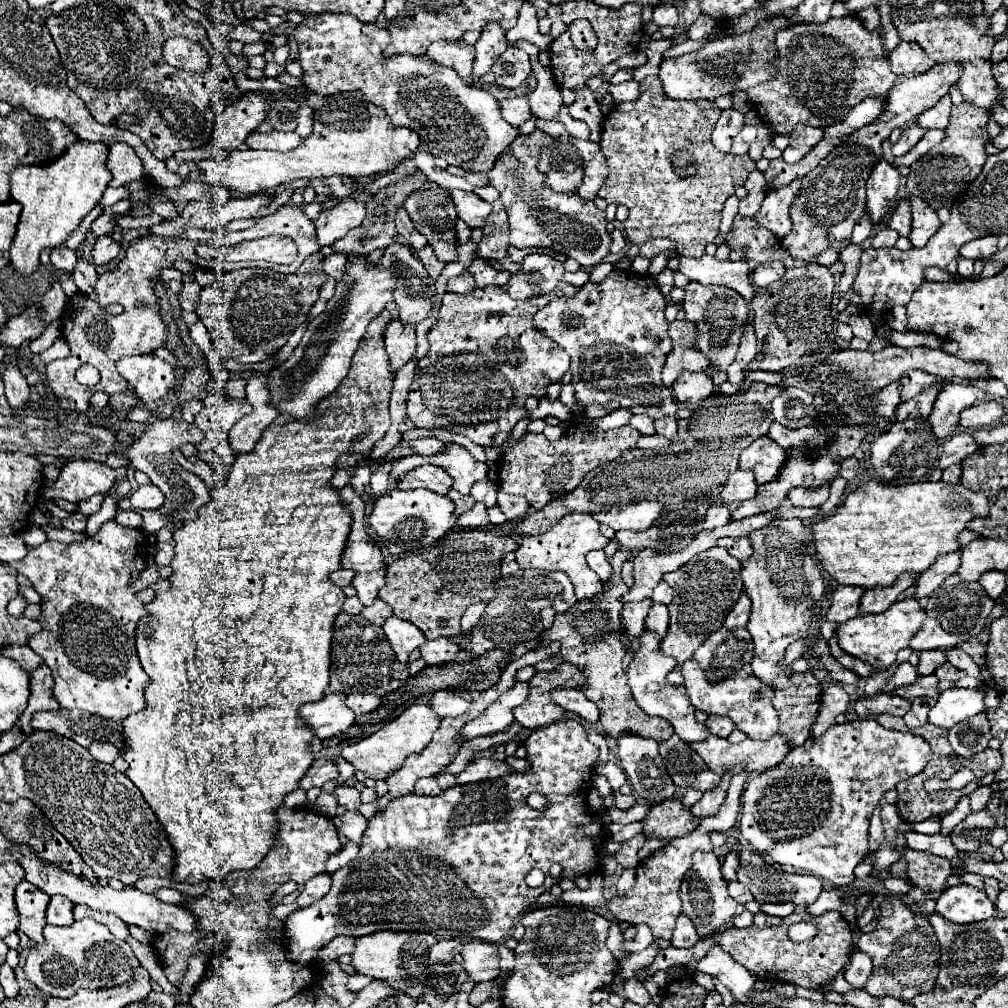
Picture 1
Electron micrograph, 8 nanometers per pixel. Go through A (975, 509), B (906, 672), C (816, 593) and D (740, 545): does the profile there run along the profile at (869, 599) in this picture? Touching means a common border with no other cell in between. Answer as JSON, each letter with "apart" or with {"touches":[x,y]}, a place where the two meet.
{"A":{"touches":[893,583]},"B":"apart","C":"apart","D":"apart"}

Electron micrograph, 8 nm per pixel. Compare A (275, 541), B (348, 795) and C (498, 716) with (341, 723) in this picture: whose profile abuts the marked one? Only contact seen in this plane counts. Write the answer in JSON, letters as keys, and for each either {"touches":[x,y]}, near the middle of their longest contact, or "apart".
{"A":{"touches":[305,721]},"B":"apart","C":"apart"}

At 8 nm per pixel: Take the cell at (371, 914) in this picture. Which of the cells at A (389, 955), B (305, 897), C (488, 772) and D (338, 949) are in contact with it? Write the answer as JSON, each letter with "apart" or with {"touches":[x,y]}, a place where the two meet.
{"A":{"touches":[400,931]},"B":{"touches":[321,897]},"C":{"touches":[487,779]},"D":{"touches":[332,939]}}

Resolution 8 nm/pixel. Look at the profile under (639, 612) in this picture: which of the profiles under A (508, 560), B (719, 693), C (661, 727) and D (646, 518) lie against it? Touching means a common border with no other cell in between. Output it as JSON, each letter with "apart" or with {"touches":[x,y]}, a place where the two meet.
{"A":"apart","B":"apart","C":{"touches":[620,621]},"D":"apart"}

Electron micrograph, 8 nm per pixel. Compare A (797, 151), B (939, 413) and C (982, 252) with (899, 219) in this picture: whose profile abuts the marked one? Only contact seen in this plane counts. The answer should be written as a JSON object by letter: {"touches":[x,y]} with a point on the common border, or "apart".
{"A":"apart","B":"apart","C":"apart"}

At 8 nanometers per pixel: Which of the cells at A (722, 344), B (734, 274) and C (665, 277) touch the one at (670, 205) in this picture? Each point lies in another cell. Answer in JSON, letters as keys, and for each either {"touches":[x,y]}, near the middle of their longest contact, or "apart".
{"A":"apart","B":{"touches":[692,256]},"C":"apart"}

